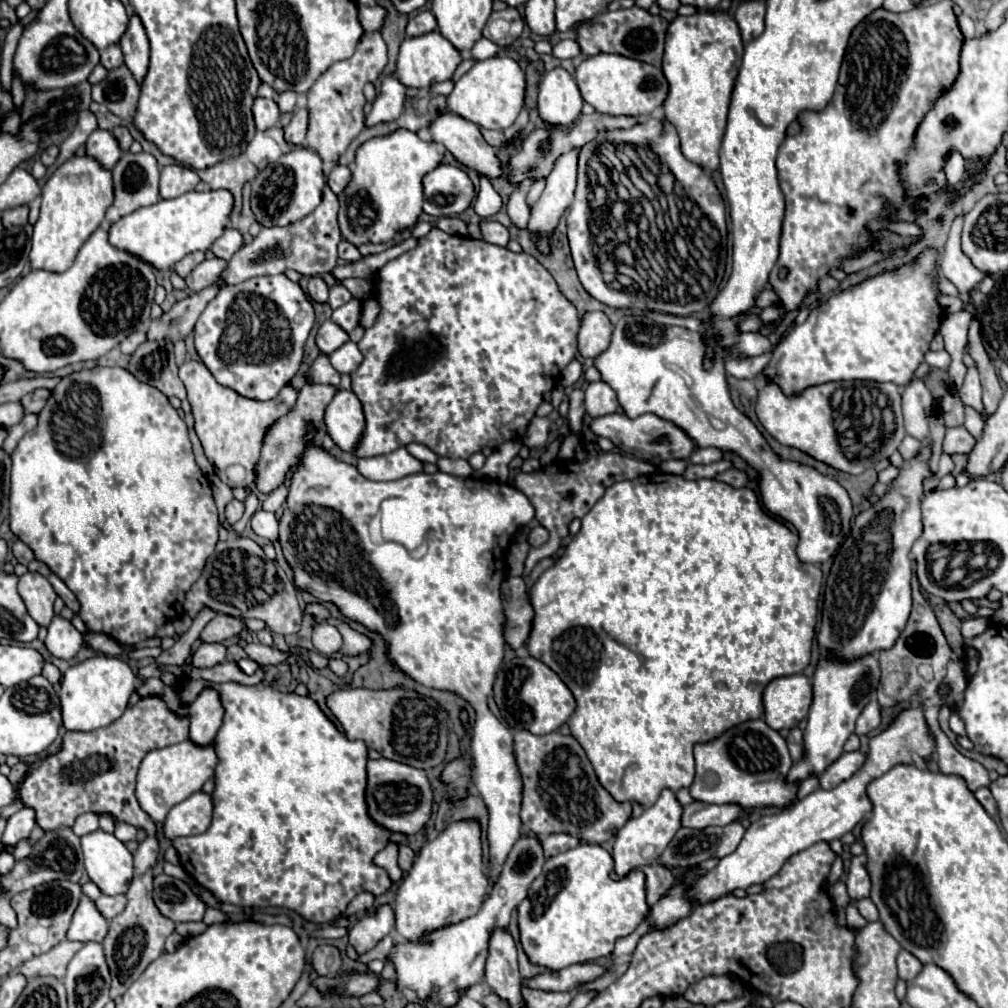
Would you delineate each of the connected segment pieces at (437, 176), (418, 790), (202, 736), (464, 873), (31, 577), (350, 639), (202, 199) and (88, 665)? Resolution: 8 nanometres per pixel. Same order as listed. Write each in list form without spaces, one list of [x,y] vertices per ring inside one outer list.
[[[438,165],[422,179],[424,213],[432,217],[452,217],[468,209],[476,197],[470,177],[456,165]]]
[[[376,759],[368,761],[368,787],[366,787],[366,801],[370,817],[384,825],[390,831],[400,831],[406,835],[418,833],[430,819],[432,813],[432,787],[422,769],[414,769],[410,765],[390,761],[390,759]]]
[[[204,687],[202,693],[188,705],[188,717],[190,717],[190,739],[198,745],[212,743],[224,721],[220,693],[212,687]]]
[[[464,819],[450,823],[434,841],[428,841],[412,869],[402,877],[394,913],[396,931],[408,939],[418,941],[426,931],[458,923],[480,911],[488,893],[488,877],[482,863],[482,829],[478,819]]]
[[[26,573],[20,577],[18,583],[18,593],[26,603],[26,609],[30,613],[30,617],[40,625],[40,627],[48,627],[52,617],[54,617],[54,601],[56,601],[56,593],[52,589],[52,585],[48,583],[46,577],[42,577],[40,573]]]
[[[346,623],[338,625],[344,645],[342,645],[342,653],[344,655],[358,655],[358,653],[368,653],[370,651],[370,639],[356,633],[354,629],[350,629]]]
[[[226,189],[218,191],[188,191],[174,199],[162,199],[156,205],[136,209],[110,227],[110,243],[124,249],[156,269],[170,269],[182,257],[194,251],[208,251],[214,241],[224,233],[230,213],[234,209],[234,197]]]
[[[92,657],[74,667],[70,667],[62,675],[62,689],[60,689],[60,705],[62,705],[62,719],[68,731],[92,731],[104,725],[112,725],[120,713],[124,713],[130,695],[134,693],[134,671],[128,667],[126,661],[118,657]]]

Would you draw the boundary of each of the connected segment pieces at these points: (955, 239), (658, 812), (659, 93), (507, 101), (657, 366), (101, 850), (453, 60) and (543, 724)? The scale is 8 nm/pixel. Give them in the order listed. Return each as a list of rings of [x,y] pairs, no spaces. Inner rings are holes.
[[[958,215],[950,227],[950,235],[946,241],[946,249],[942,255],[942,273],[946,279],[950,279],[958,291],[964,305],[970,303],[970,289],[980,282],[986,275],[980,269],[976,269],[970,259],[960,249],[960,231],[962,231],[962,215]]]
[[[664,789],[660,793],[658,801],[652,807],[644,809],[644,813],[640,817],[630,819],[616,833],[616,843],[614,843],[614,849],[612,849],[616,875],[624,877],[632,869],[638,869],[642,865],[650,865],[652,861],[658,861],[660,853],[664,853],[664,849],[668,847],[668,843],[672,841],[672,837],[680,829],[680,815],[682,815],[682,805],[676,801],[676,795],[670,789]]]
[[[598,53],[586,57],[576,67],[576,85],[586,103],[590,103],[596,111],[608,115],[644,117],[660,107],[668,95],[668,83],[662,75],[662,69],[616,53]]]
[[[490,57],[478,61],[464,73],[448,95],[448,109],[484,129],[508,129],[524,107],[526,79],[520,65],[510,57]]]
[[[624,315],[614,325],[612,341],[608,349],[594,359],[594,367],[600,371],[602,381],[616,391],[618,403],[628,417],[656,413],[658,417],[664,417],[664,421],[672,421],[674,425],[680,425],[680,429],[684,429],[684,433],[692,437],[696,447],[716,447],[716,449],[722,449],[724,453],[730,451],[740,455],[740,459],[744,459],[754,471],[758,471],[758,487],[760,487],[764,507],[774,517],[780,517],[796,527],[800,537],[798,557],[804,563],[820,565],[836,553],[844,537],[848,535],[850,519],[852,519],[852,501],[846,489],[838,481],[798,461],[786,461],[776,451],[772,451],[764,435],[758,431],[758,427],[730,399],[728,385],[726,385],[724,357],[720,357],[720,353],[724,353],[724,349],[716,349],[716,357],[712,357],[712,367],[704,369],[704,357],[708,353],[704,353],[704,337],[700,337],[700,333],[688,331],[684,327],[658,325],[644,315]]]
[[[102,829],[82,837],[84,867],[104,895],[122,895],[132,881],[132,853]]]
[[[438,31],[420,35],[420,37],[406,37],[400,45],[398,61],[396,61],[396,77],[404,87],[416,87],[416,89],[430,89],[434,83],[452,79],[456,67],[460,63],[460,53],[454,49],[454,45],[444,39]]]
[[[534,657],[506,659],[494,683],[494,701],[500,709],[504,723],[510,729],[526,729],[534,735],[546,735],[564,725],[576,709],[576,701],[562,679]]]

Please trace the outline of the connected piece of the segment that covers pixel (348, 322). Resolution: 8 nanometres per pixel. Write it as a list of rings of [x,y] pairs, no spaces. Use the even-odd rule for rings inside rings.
[[[352,299],[332,313],[332,321],[338,323],[346,331],[352,331],[354,327],[358,327],[360,317],[362,317],[362,301],[360,299]]]

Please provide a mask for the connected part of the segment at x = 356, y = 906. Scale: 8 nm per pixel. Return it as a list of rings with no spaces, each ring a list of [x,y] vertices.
[[[360,893],[350,901],[350,905],[346,909],[346,915],[356,915],[360,911],[366,911],[366,909],[372,907],[372,903],[374,903],[374,895],[372,893]]]

